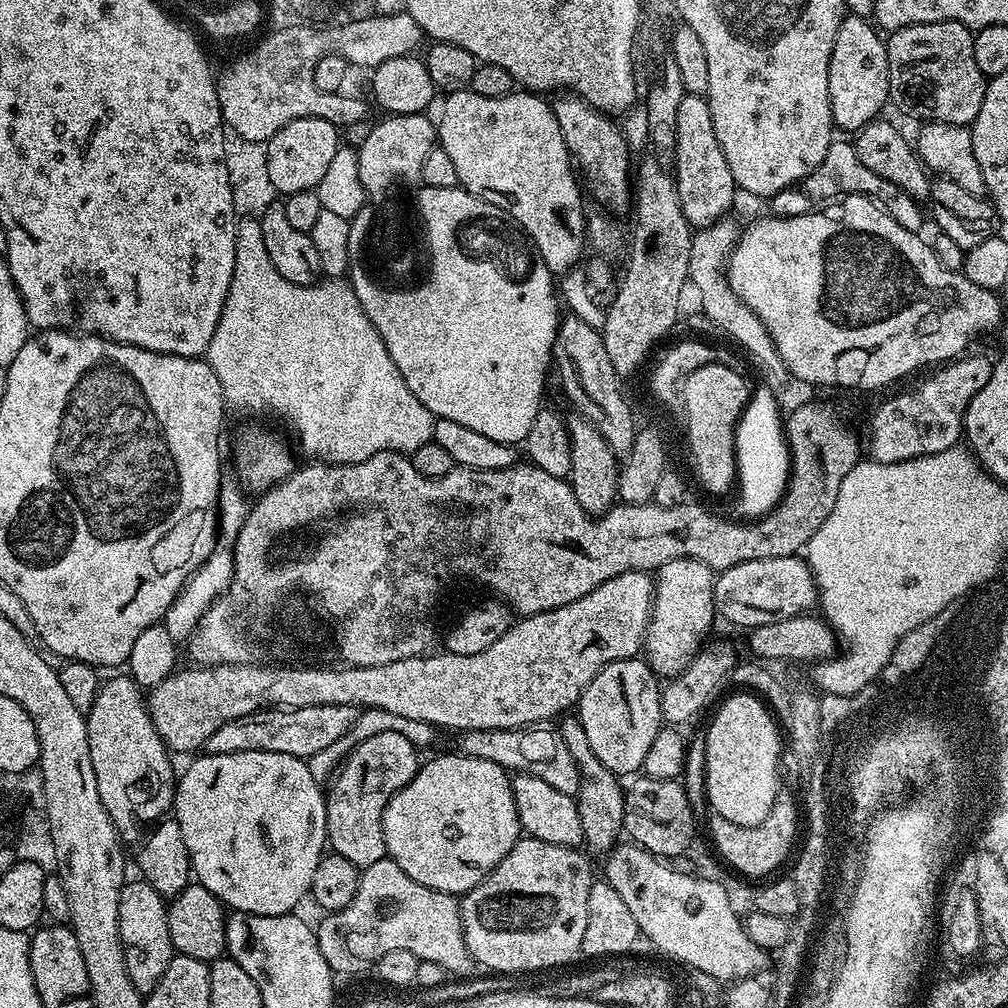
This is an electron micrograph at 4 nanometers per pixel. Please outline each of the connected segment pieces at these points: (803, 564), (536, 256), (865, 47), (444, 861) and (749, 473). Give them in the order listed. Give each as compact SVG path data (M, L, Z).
M779 556L778 558L762 558L754 562L742 562L738 566L730 566L723 569L716 576L716 611L722 614L732 624L737 624L740 628L751 630L769 624L770 622L778 622L777 616L768 616L772 612L780 614L780 594L784 598L784 602L788 604L788 588L790 588L790 580L792 584L798 584L798 580L794 582L794 574L813 574L811 568L808 567L807 559L795 556Z
M484 200L481 212L472 212L472 216L464 216L464 220L456 220L456 228L452 228L452 248L468 260L468 264L480 264L492 268L500 280L507 284L516 284L521 288L536 276L536 268L540 268L542 254L538 246L520 231L520 225L508 212Z
M845 15L830 54L828 89L832 123L855 134L881 115L888 99L888 46L885 37L862 16Z
M463 754L455 755L436 756L433 760L425 759L417 770L415 778L402 790L398 790L398 794L394 794L394 798L390 798L390 802L384 811L384 841L388 847L388 856L414 882L439 892L466 894L471 888L477 888L486 879L488 873L498 866L498 862L502 862L502 858L506 858L506 854L510 854L510 850L514 847L516 841L521 839L522 829L520 827L520 815L516 809L514 794L512 793L512 776L508 769L498 766L494 762L486 762L486 758L474 758Z
M768 386L753 389L748 404L736 424L736 469L739 517L756 520L767 516L783 499L791 476L791 452L788 448L782 412L773 390Z

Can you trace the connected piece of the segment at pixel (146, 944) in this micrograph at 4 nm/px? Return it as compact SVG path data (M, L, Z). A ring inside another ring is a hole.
M129 879L120 891L118 902L118 926L126 958L126 970L130 974L130 982L141 994L147 994L158 986L162 974L166 974L166 966L170 966L174 949L168 925L168 904L165 897L154 890L144 879Z

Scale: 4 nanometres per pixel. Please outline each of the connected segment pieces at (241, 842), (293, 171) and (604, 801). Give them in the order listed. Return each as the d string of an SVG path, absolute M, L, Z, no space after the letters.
M235 752L234 754L200 754L183 773L179 773L176 781L174 797L174 819L182 830L182 838L186 842L188 857L192 863L195 879L210 894L214 894L220 903L238 912L249 912L251 916L286 916L303 896L307 897L312 890L314 870L318 870L320 857L325 855L328 838L328 806L325 793L320 793L321 781L310 774L307 763L301 757L277 752Z
M298 118L282 126L282 130L278 130L278 134L274 134L266 144L270 182L277 193L315 190L341 144L342 136L337 125L322 118Z
M565 715L560 722L561 724L558 724L560 737L562 742L566 742L566 750L570 750L570 758L574 758L580 775L580 785L574 799L578 806L578 818L582 818L583 847L593 857L594 855L607 857L612 849L621 843L625 835L623 817L625 789L622 787L621 777L606 766L602 766L602 762L598 762L598 754L590 750L590 741L586 738L586 730L582 730L579 715Z

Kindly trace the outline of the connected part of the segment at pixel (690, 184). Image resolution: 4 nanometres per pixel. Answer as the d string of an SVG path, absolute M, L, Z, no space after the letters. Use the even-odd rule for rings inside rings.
M685 94L678 106L675 177L682 214L693 230L708 228L731 213L728 211L732 208L732 199L738 196L738 189L730 166L726 166L726 154L722 154L722 146L718 146L714 118L710 118L710 106L705 97Z

